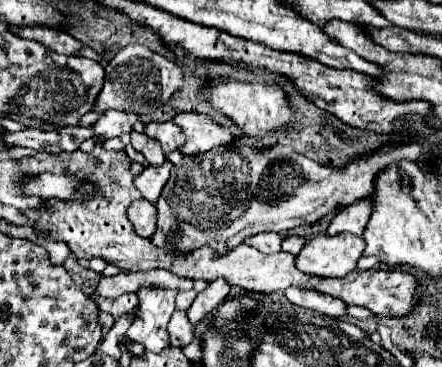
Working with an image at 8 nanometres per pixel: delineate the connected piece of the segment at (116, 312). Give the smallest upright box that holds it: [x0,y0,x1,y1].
[97,293,139,321]

